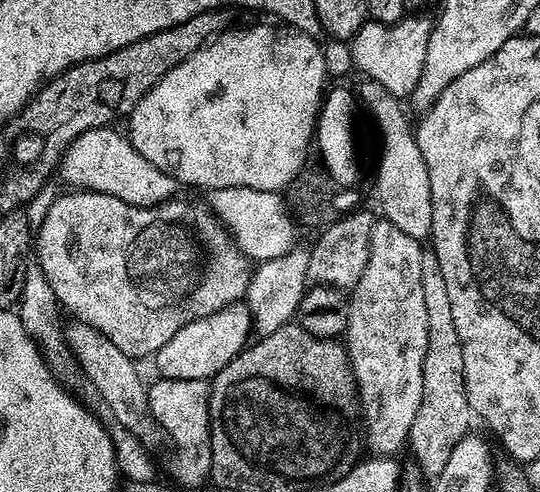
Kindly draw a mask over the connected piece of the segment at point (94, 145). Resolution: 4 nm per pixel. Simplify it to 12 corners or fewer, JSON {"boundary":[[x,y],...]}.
{"boundary":[[124,135],[77,137],[59,175],[73,188],[155,208],[175,181]]}

